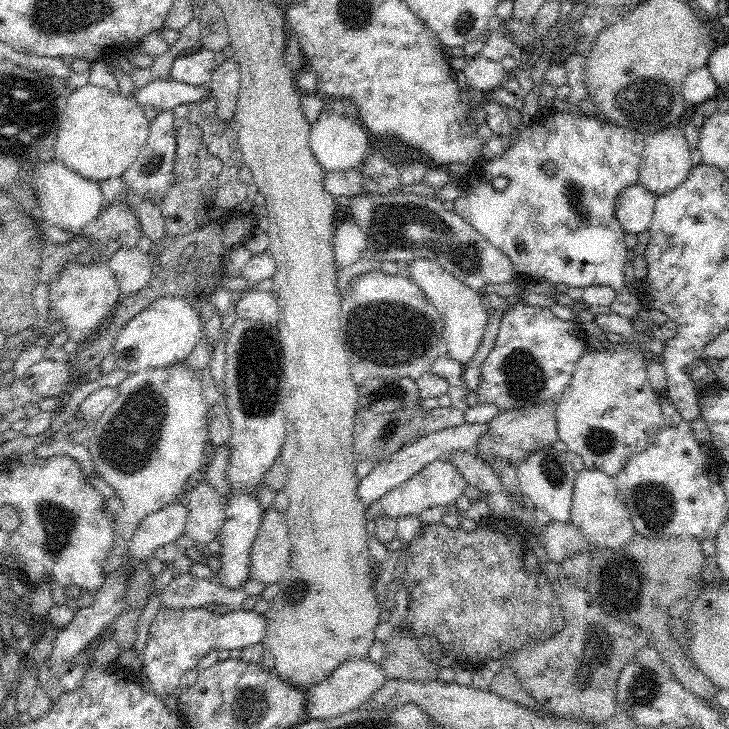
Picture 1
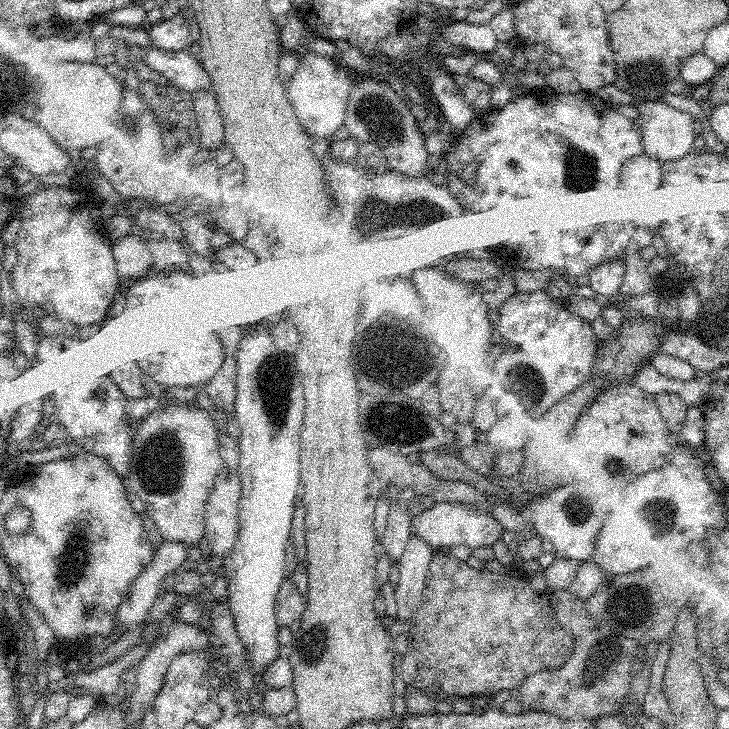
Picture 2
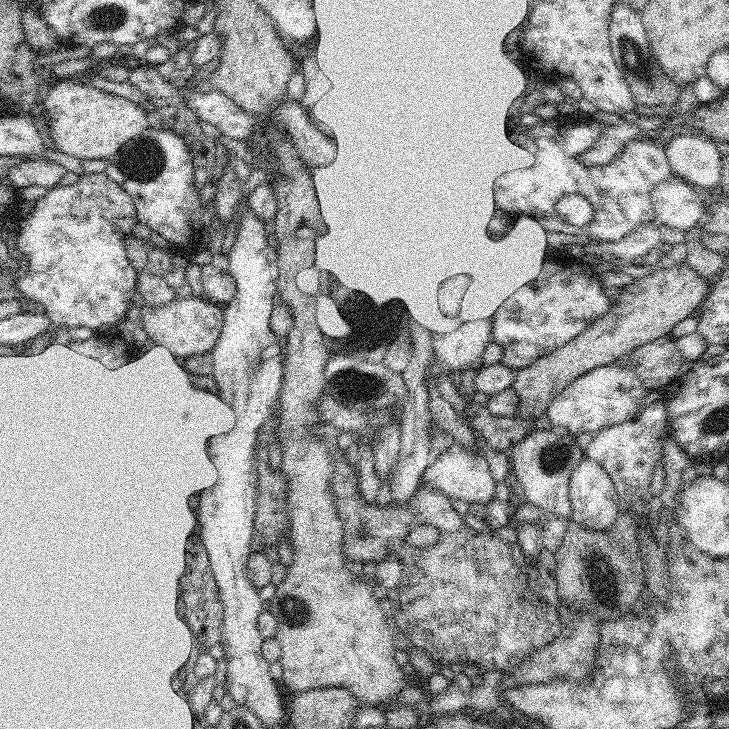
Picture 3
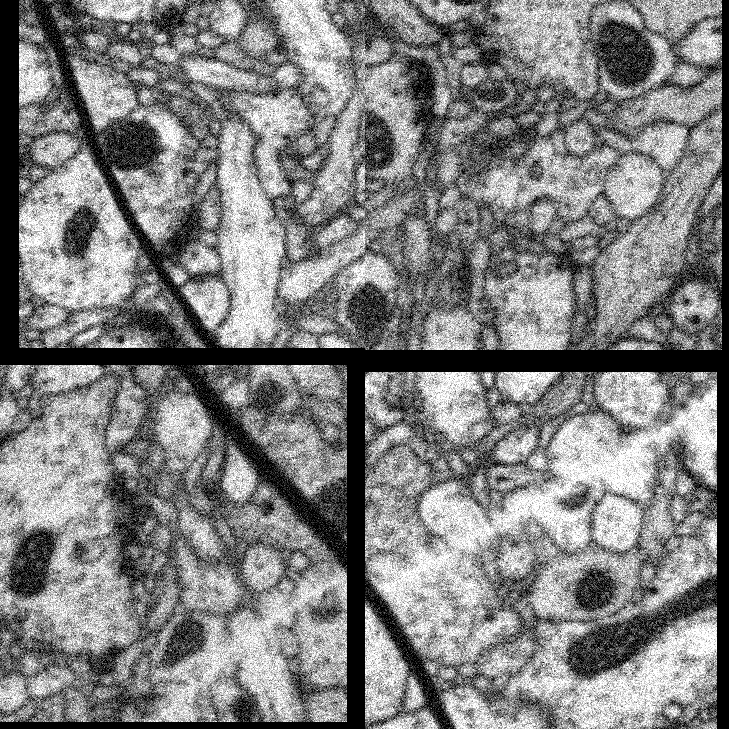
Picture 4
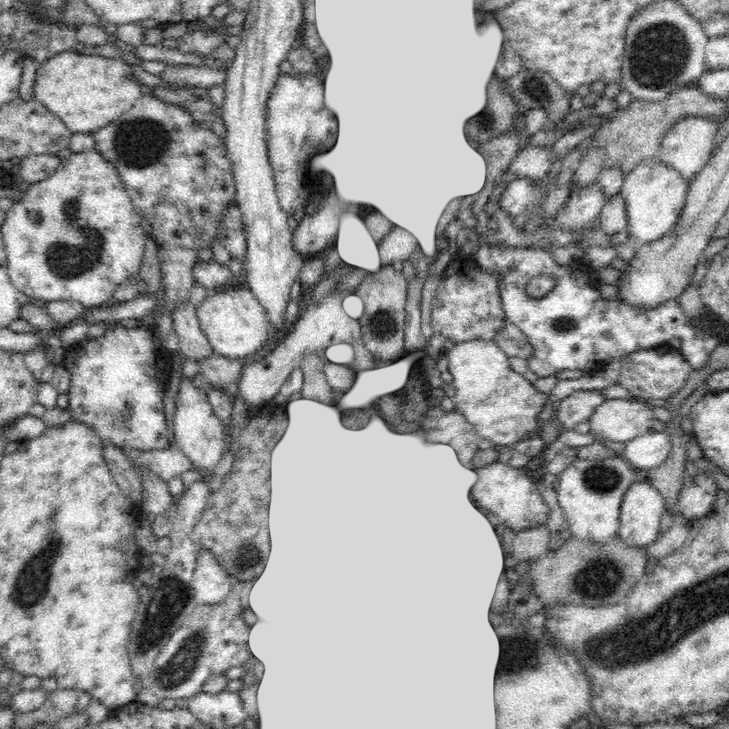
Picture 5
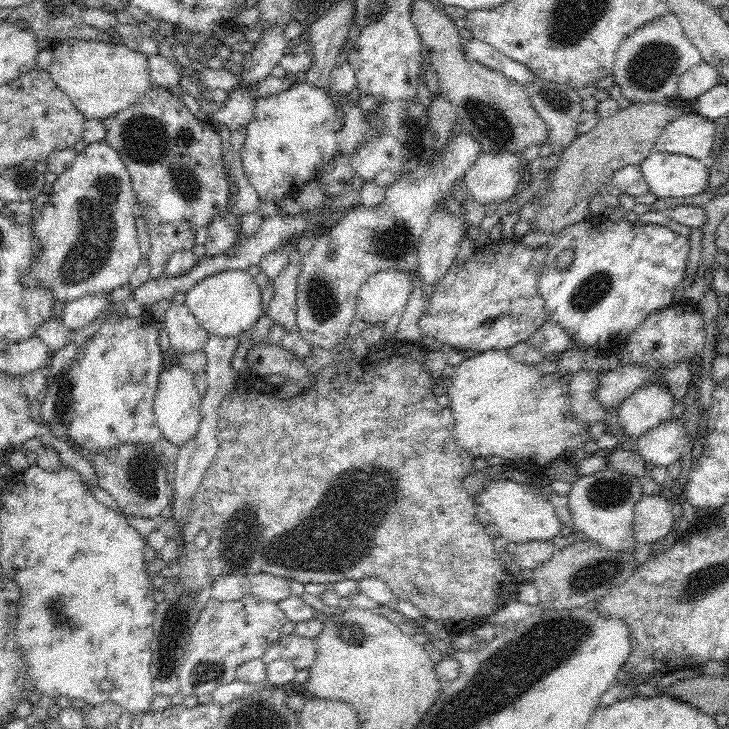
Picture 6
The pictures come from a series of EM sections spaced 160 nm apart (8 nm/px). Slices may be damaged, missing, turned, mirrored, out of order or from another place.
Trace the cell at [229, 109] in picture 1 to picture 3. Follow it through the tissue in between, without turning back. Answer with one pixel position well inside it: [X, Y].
[228, 190]

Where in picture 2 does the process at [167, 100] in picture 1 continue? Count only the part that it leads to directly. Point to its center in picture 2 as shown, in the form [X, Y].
[179, 68]

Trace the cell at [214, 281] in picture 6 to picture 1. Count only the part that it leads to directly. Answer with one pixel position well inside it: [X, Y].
[159, 334]

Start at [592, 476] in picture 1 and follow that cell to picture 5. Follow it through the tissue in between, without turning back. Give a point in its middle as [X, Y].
[642, 511]

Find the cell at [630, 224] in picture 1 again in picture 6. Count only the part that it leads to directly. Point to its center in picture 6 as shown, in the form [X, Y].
[671, 176]

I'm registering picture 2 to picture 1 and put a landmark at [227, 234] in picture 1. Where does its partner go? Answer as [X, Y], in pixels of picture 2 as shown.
[225, 224]

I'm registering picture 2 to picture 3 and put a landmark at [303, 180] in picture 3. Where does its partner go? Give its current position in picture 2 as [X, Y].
[289, 146]

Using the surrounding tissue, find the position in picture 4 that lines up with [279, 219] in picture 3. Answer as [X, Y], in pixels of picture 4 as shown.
[275, 199]

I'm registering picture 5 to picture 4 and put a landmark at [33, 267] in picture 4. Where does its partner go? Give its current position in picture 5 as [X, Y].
[24, 272]

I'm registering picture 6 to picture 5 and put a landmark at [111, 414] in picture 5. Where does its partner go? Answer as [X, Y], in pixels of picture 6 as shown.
[102, 440]

